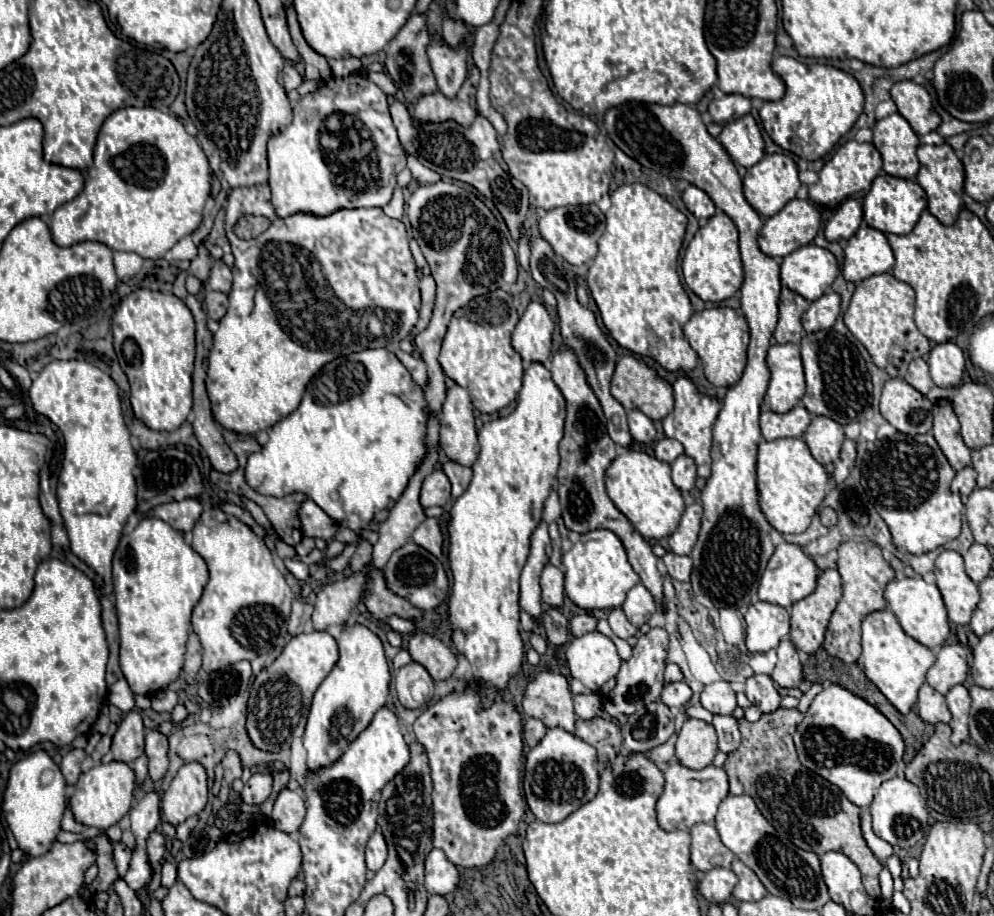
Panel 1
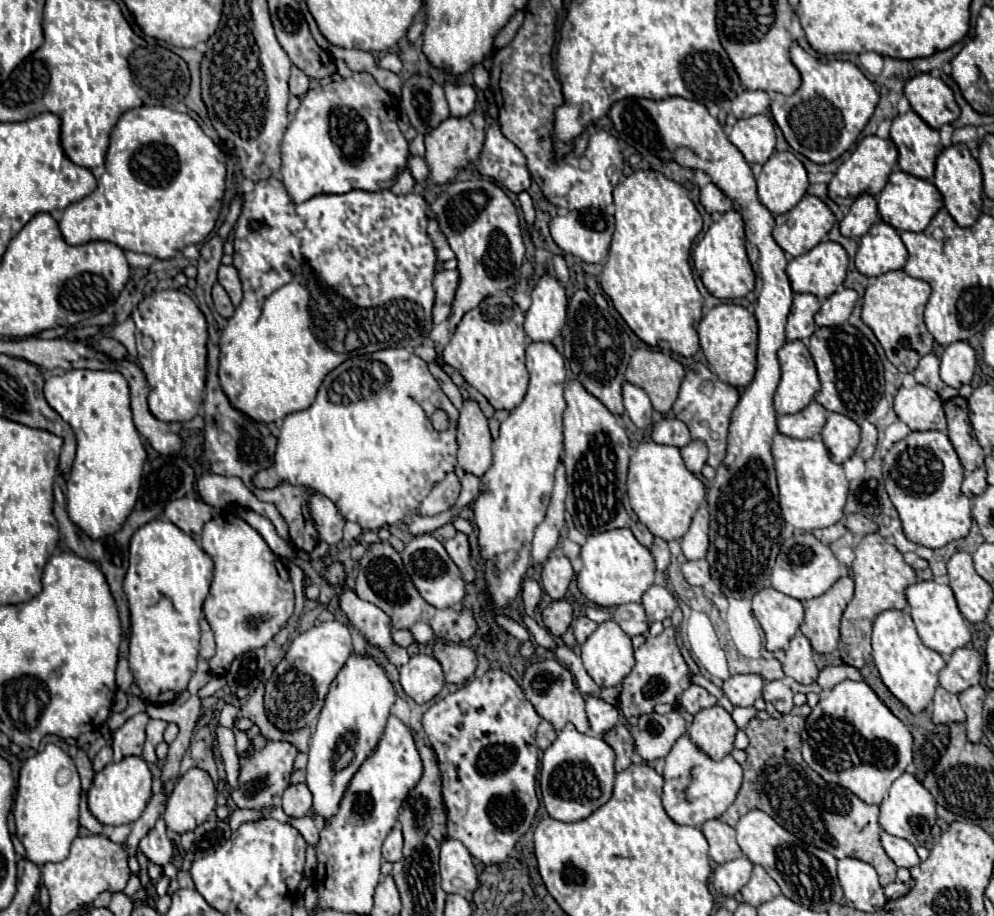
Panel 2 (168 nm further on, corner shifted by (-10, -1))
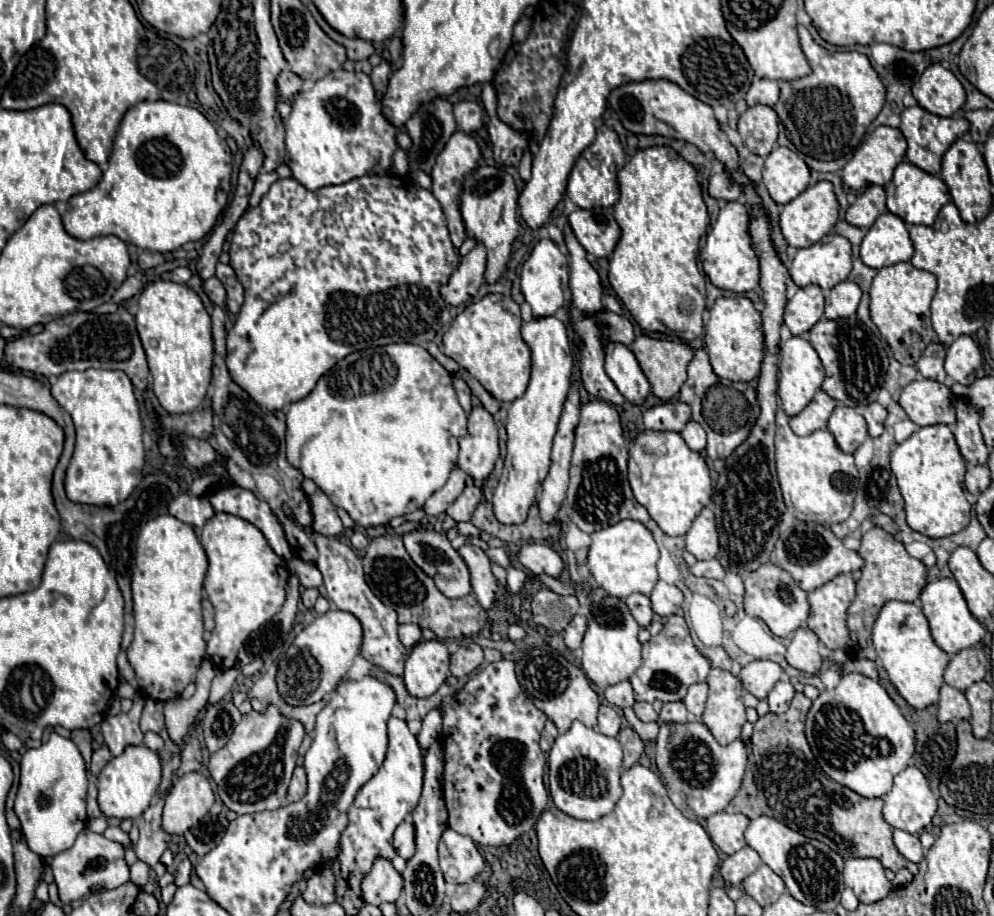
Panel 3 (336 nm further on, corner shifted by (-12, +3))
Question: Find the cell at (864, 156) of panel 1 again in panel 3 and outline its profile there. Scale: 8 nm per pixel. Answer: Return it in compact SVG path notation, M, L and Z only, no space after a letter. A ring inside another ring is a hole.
M878 126L872 134L868 134L864 138L864 142L860 144L860 148L856 150L854 158L844 166L844 186L850 190L862 190L868 188L872 184L878 186L886 186L892 178L894 168L904 160L906 156L906 138L898 128L892 126Z

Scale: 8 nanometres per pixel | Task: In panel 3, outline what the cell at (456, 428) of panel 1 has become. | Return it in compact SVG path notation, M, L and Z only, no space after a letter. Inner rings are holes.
M482 406L472 408L468 416L468 436L460 440L458 468L476 482L482 482L490 476L498 454L498 432L490 412Z

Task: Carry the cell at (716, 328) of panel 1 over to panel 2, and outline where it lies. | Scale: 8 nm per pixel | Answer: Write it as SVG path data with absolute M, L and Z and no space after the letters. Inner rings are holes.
M736 304L714 306L698 324L700 346L712 368L712 372L730 386L748 386L756 372L756 346L758 326L754 314Z

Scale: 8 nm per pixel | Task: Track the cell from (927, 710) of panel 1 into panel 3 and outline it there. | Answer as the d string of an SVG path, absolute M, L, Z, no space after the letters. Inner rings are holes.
M944 684L940 690L940 702L938 702L938 722L950 722L950 720L962 720L962 718L970 718L970 706L964 692Z

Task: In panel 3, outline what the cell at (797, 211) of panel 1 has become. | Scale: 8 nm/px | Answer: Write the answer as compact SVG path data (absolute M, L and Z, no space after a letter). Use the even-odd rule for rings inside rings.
M824 180L808 186L798 198L794 198L792 202L780 208L780 228L786 242L794 248L806 248L806 246L812 246L814 242L820 242L836 224L838 210L840 210L840 204L834 196L830 182Z

